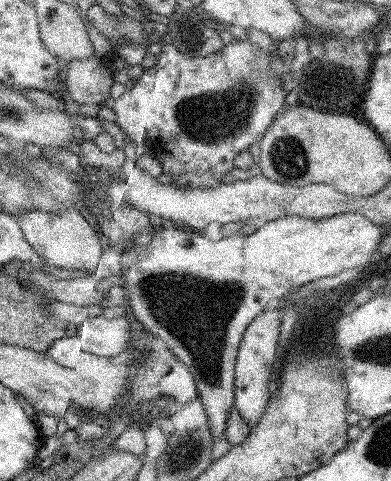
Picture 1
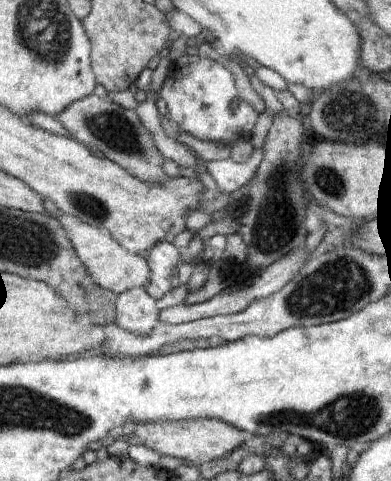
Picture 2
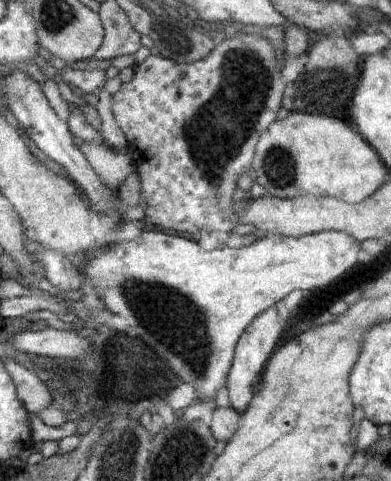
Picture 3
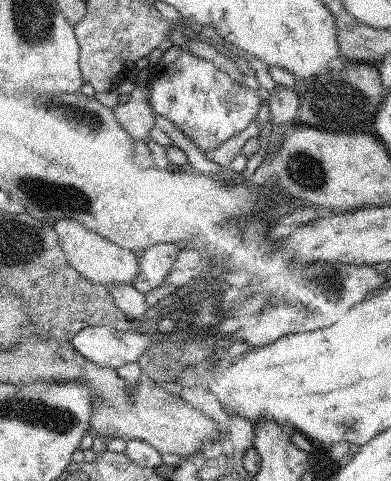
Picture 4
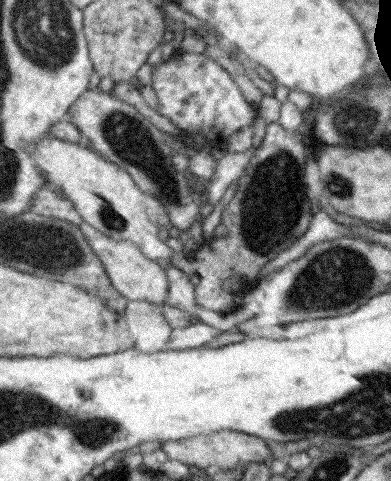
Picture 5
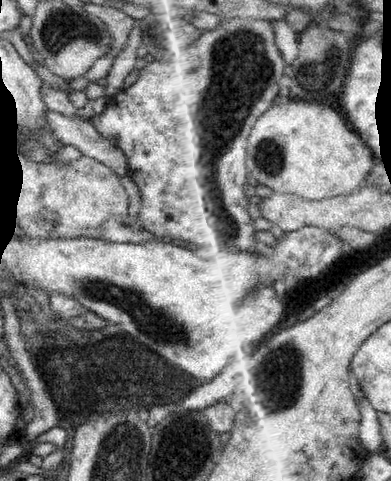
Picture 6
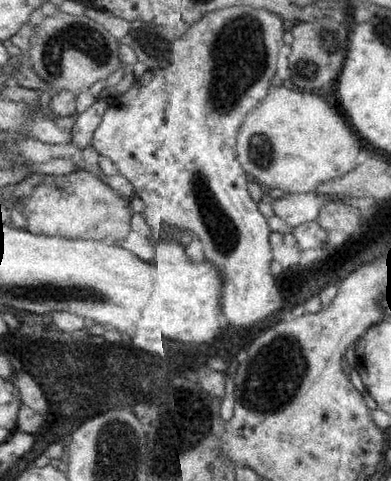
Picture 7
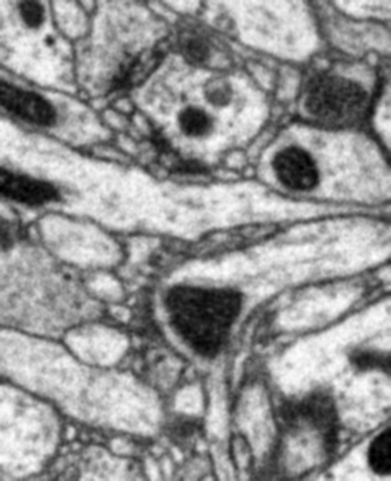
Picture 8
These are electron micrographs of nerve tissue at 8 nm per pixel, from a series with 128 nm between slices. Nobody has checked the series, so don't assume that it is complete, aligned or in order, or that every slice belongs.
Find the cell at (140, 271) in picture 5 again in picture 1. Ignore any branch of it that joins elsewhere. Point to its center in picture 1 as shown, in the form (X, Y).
(65, 240)

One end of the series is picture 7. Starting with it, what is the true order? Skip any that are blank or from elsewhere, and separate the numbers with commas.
7, 6, 3, 1, 8, 4, 2, 5

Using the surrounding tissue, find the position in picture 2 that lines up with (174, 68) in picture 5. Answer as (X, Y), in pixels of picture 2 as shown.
(180, 72)

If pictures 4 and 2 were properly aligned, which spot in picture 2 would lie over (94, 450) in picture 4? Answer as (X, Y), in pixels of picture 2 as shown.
(90, 447)

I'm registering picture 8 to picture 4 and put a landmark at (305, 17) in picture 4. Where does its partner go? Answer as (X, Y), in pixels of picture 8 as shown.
(309, 20)

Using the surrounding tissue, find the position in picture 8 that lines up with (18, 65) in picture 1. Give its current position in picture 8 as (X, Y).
(21, 56)

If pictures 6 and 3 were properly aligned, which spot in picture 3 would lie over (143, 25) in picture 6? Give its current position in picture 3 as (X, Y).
(141, 19)

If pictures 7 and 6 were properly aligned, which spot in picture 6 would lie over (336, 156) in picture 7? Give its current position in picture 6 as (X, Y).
(335, 161)

